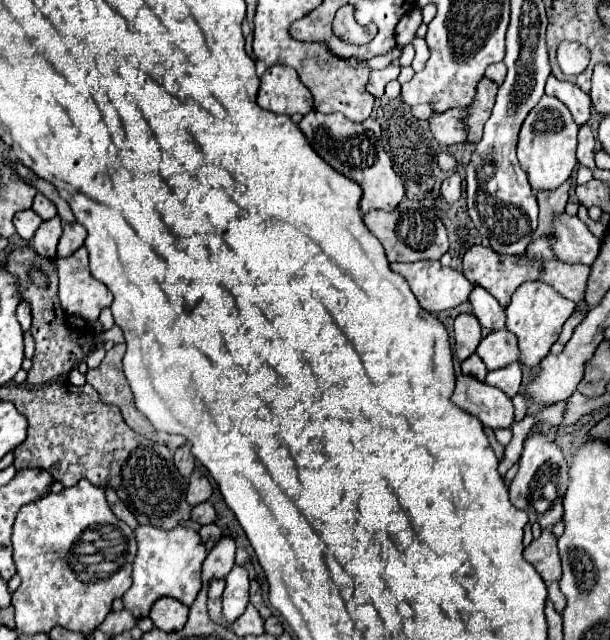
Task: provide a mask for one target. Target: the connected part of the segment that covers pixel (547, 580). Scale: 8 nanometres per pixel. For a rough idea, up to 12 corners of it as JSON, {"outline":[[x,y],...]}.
{"outline":[[542,530],[524,550],[538,570],[556,612],[566,602],[558,588],[562,566],[556,538]]}

